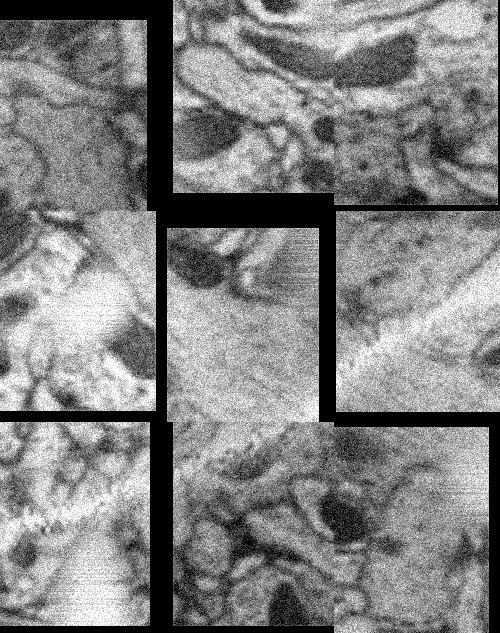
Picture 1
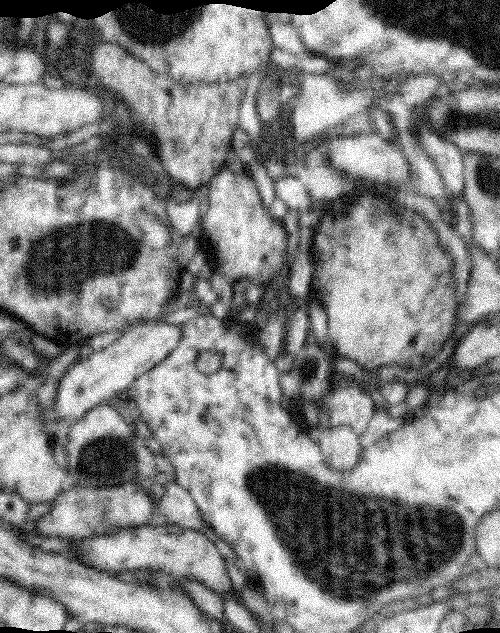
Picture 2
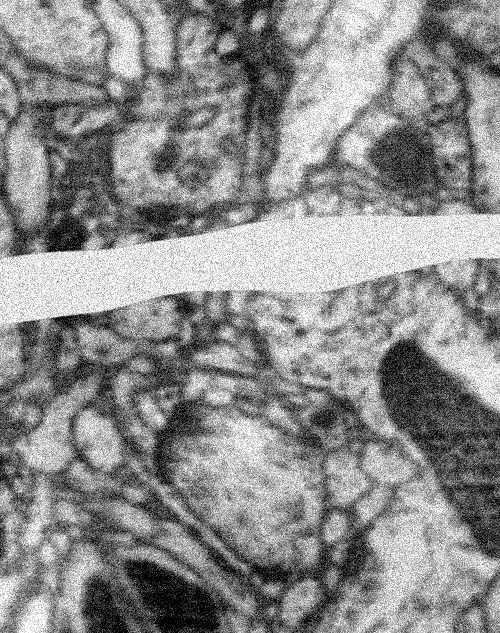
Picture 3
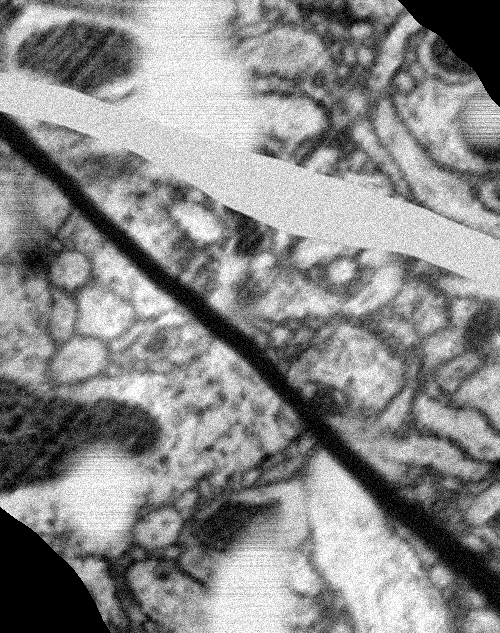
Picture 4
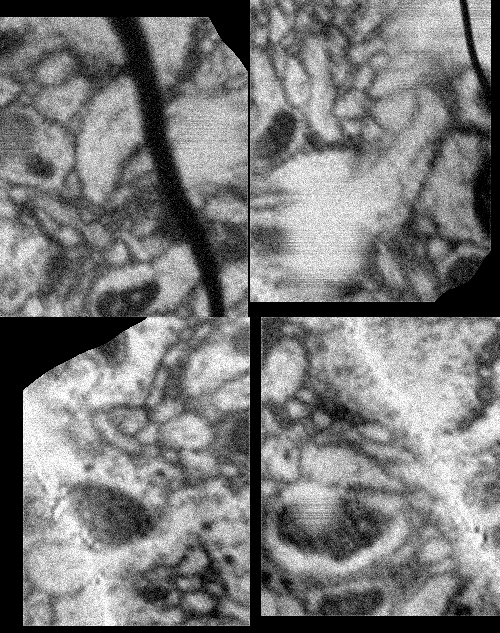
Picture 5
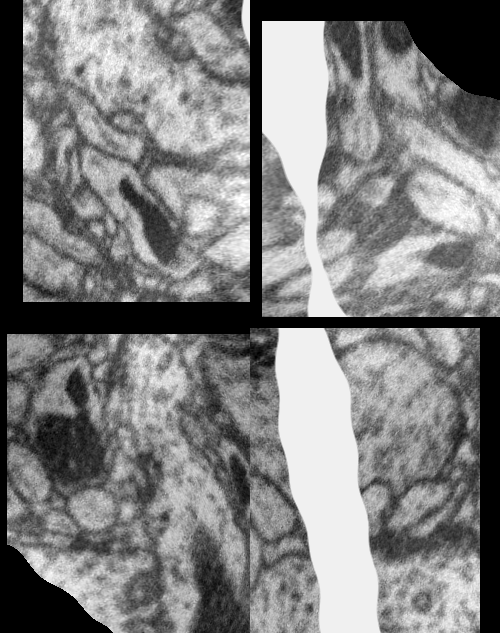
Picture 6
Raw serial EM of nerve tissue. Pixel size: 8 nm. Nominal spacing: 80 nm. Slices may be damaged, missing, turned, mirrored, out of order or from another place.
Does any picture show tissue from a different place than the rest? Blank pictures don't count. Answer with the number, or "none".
1

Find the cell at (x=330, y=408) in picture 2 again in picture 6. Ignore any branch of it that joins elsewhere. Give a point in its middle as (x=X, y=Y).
(x=267, y=509)

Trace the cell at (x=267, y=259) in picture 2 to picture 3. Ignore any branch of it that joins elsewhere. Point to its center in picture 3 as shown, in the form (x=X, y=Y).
(x=138, y=309)

